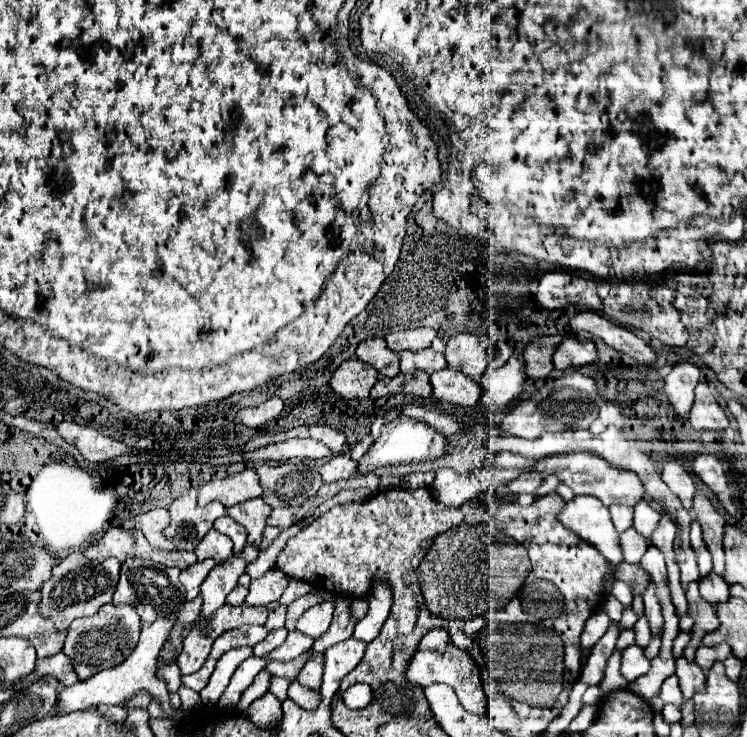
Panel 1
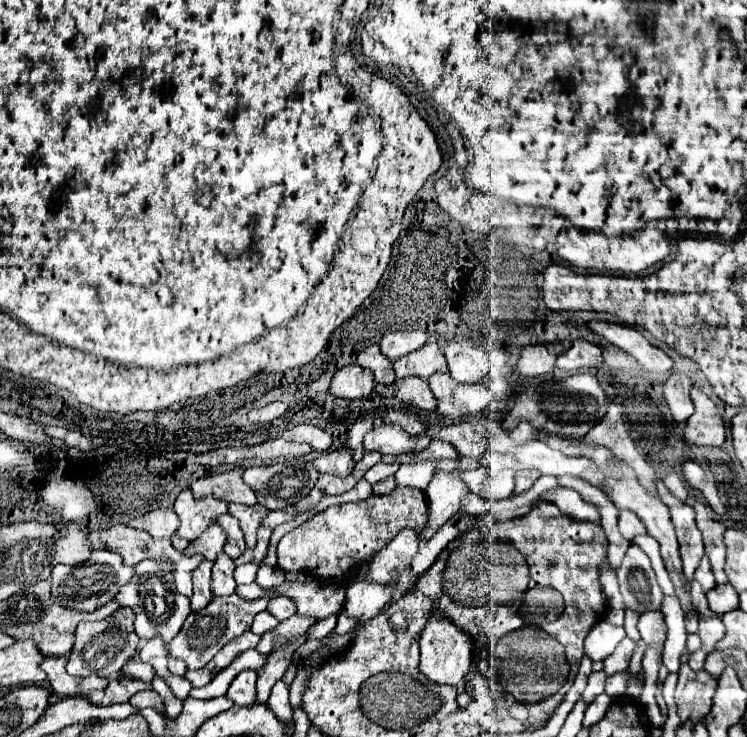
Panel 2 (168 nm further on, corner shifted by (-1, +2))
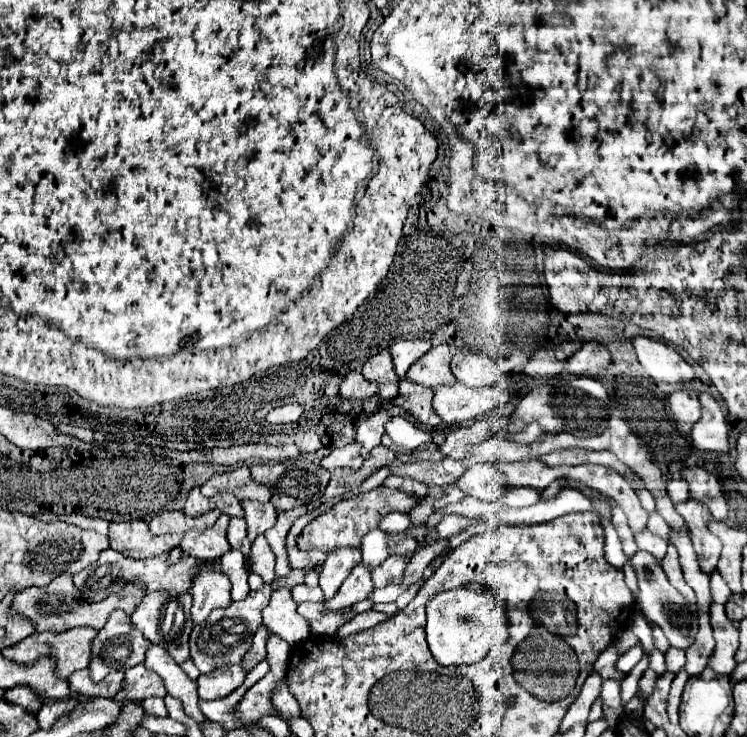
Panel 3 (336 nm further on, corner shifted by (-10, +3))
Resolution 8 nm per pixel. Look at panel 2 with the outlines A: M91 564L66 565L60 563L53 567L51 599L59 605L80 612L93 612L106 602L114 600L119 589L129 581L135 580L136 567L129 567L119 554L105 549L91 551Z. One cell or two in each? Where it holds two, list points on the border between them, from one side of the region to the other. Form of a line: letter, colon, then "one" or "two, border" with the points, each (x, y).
A: one

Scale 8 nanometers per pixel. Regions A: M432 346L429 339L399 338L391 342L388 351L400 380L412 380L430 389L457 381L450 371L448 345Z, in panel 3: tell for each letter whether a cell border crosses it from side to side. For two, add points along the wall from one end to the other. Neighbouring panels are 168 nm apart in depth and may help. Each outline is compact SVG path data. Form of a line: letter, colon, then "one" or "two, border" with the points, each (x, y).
A: two, border (431, 346), (407, 369), (405, 377)

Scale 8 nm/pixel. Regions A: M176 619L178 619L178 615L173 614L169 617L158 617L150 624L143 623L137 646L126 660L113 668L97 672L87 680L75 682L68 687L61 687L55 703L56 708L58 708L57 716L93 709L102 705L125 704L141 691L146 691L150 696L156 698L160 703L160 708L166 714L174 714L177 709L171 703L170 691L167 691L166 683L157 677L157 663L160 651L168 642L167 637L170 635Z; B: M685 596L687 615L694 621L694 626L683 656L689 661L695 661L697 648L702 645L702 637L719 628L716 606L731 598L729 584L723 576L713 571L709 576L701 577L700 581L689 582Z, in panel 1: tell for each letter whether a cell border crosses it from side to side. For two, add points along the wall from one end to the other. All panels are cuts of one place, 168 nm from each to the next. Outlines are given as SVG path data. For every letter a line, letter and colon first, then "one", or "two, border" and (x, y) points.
A: one
B: two, border (699, 581), (699, 593), (704, 599), (715, 606)

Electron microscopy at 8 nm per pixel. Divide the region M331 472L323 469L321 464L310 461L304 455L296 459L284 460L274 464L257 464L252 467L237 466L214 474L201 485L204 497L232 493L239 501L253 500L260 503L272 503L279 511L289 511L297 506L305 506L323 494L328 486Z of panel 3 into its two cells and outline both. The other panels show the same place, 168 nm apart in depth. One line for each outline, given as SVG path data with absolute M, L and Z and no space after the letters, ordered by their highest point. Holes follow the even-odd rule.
M304 455L298 456L296 459L284 460L283 462L274 464L257 464L249 467L251 476L256 483L260 483L269 488L271 499L269 503L279 511L289 511L297 508L297 506L305 506L317 497L323 494L328 486L331 472L323 469L321 464L310 461Z
M247 466L232 467L219 474L214 474L201 485L204 497L232 493L239 501L253 500L268 503L271 499L269 488L252 479L250 468Z

